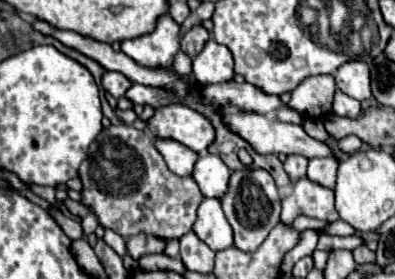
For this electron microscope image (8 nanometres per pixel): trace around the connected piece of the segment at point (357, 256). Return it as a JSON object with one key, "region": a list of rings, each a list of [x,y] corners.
{"region":[[[361,245],[357,249],[353,249],[353,259],[355,263],[373,263],[375,261],[375,253],[371,249],[367,249],[367,245]]]}

